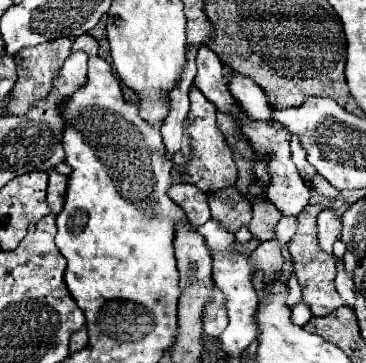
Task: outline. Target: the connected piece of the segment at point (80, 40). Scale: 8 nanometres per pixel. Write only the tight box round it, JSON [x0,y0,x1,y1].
[72,33,98,55]

